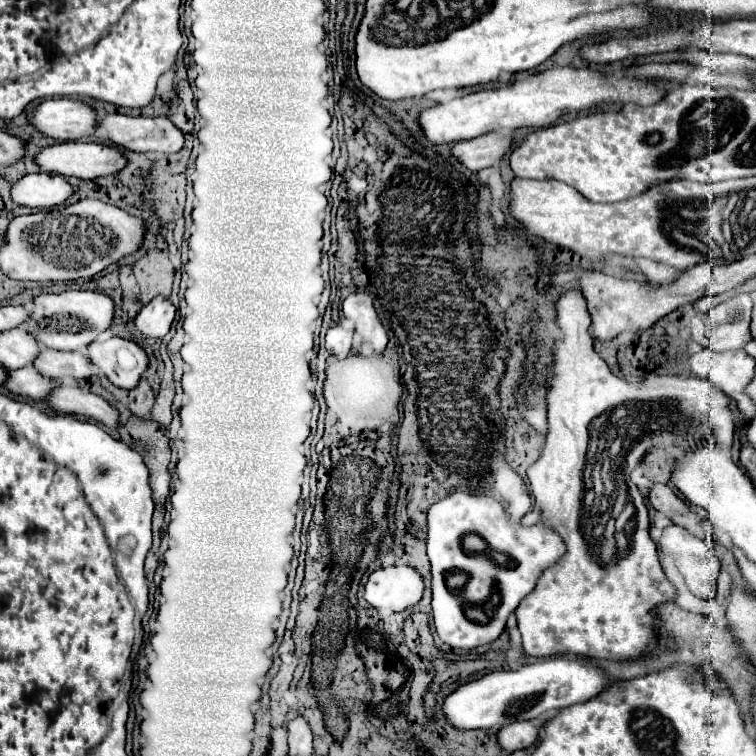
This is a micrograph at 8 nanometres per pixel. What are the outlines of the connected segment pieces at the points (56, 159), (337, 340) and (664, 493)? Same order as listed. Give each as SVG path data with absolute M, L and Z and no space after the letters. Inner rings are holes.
M65 141L41 149L35 155L35 163L47 173L95 179L121 171L125 167L125 157L117 147L83 141Z
M335 325L327 331L327 351L339 359L345 359L349 355L349 349L351 349L351 335L353 331L345 325Z
M653 485L651 491L649 491L649 503L663 515L667 515L673 523L679 523L683 525L685 529L689 529L691 533L695 535L705 535L701 529L699 529L699 523L697 523L697 517L689 511L689 507L667 487L667 485Z

